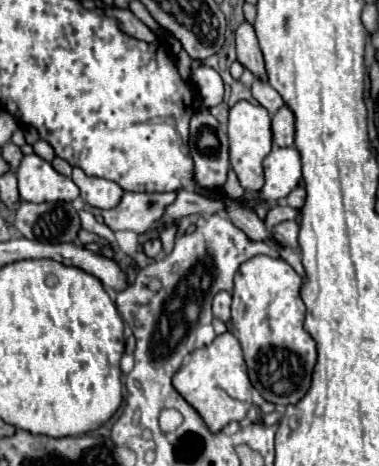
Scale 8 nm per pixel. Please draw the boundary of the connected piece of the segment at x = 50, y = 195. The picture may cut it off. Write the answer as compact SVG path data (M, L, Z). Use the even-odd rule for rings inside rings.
M24 155L18 167L18 191L22 201L72 201L78 197L76 183L58 173L38 155Z

